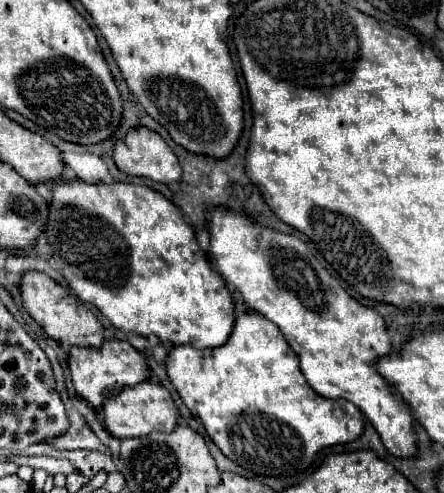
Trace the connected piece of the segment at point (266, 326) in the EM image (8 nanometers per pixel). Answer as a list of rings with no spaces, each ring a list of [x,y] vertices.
[[[246,311],[246,313],[240,313],[236,315],[236,321],[234,321],[234,329],[232,329],[232,335],[230,339],[220,345],[220,347],[214,347],[214,349],[194,349],[190,345],[184,345],[184,347],[172,347],[166,355],[166,361],[164,361],[164,367],[166,367],[166,373],[174,385],[174,389],[178,391],[178,395],[182,397],[184,405],[190,409],[190,413],[200,419],[200,423],[204,425],[208,437],[214,441],[214,445],[228,457],[232,459],[234,463],[238,463],[240,467],[256,473],[256,475],[274,475],[274,477],[288,477],[288,475],[296,475],[296,473],[302,473],[306,471],[316,453],[322,449],[322,447],[328,447],[328,445],[336,445],[336,443],[346,443],[346,441],[354,441],[360,433],[362,433],[362,427],[364,427],[364,419],[362,419],[362,413],[356,405],[352,405],[350,401],[346,399],[324,399],[320,397],[316,391],[310,389],[310,385],[304,381],[304,375],[300,371],[300,365],[298,365],[298,355],[288,347],[288,343],[284,341],[280,329],[264,319],[260,313],[256,311]]]

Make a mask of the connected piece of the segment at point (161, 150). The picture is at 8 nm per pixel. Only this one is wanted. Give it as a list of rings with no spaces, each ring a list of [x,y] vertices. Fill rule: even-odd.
[[[132,127],[124,135],[124,139],[114,143],[112,157],[114,157],[114,163],[120,171],[124,171],[128,175],[148,177],[148,179],[160,181],[160,183],[172,183],[172,181],[180,179],[180,173],[182,173],[172,149],[166,145],[166,141],[156,131],[152,131],[148,127]]]

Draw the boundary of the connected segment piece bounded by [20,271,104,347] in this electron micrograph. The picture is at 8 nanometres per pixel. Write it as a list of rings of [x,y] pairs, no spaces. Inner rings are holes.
[[[26,271],[20,279],[20,299],[22,307],[30,313],[30,317],[46,331],[48,337],[56,339],[64,345],[102,345],[104,327],[96,319],[96,315],[86,309],[72,293],[68,293],[62,285],[52,281],[48,275],[40,271]]]

